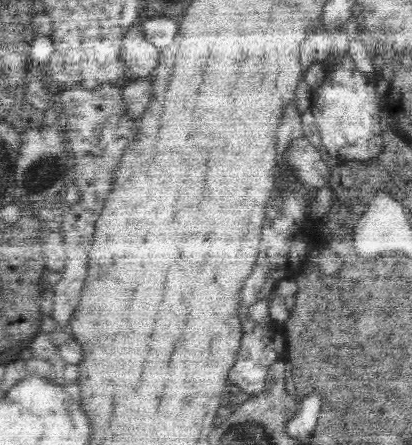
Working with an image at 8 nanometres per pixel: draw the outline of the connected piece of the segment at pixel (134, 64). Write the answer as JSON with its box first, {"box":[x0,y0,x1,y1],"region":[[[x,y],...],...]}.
{"box":[123,24,157,81],"region":[[[139,24],[131,27],[123,37],[123,57],[125,81],[138,80],[153,75],[157,69],[157,49],[147,42]]]}

